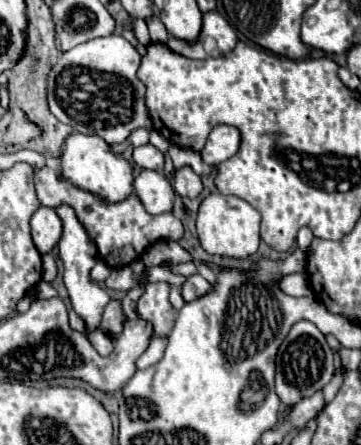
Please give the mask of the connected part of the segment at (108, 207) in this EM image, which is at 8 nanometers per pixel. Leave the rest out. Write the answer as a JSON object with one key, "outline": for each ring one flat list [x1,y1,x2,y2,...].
{"outline":[[41,168,35,172,35,188,37,197,43,206,59,206,59,204,69,204,75,208,79,222,87,230,89,238,95,242,99,256,107,262,107,266,117,268,117,266,129,266,131,262,139,260,141,254,157,240,181,240,183,238,183,224,177,220,171,212,151,216,145,212,143,204,135,194,125,198,123,202,107,202,97,194,91,194,87,190,79,190,71,182,59,182,55,176,55,170,51,168]]}

